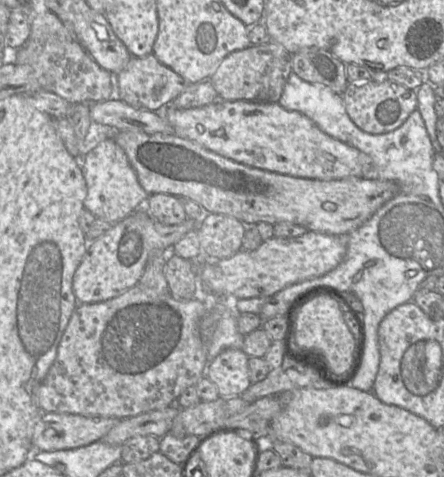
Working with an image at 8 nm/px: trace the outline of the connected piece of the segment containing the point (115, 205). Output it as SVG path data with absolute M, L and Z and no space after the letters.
M113 138L101 141L90 152L82 156L80 163L87 186L84 208L95 218L117 223L137 209L145 207L149 194L140 185L124 150Z

